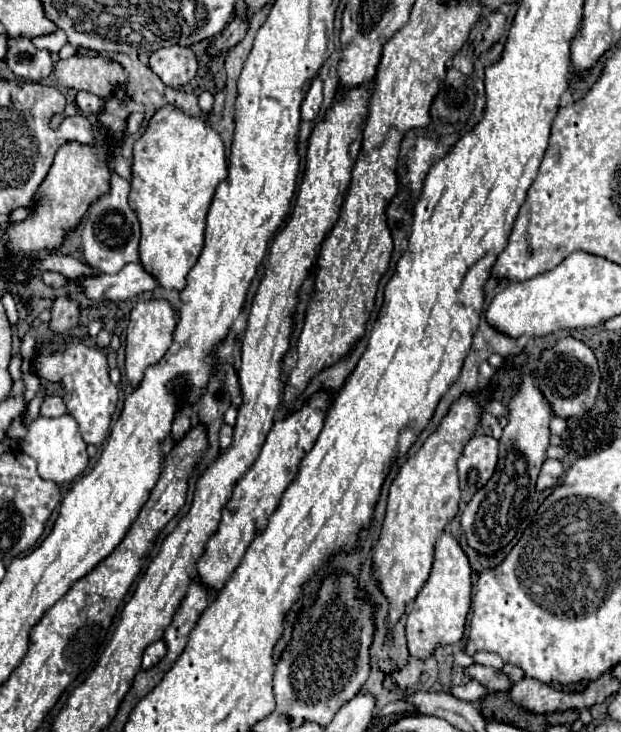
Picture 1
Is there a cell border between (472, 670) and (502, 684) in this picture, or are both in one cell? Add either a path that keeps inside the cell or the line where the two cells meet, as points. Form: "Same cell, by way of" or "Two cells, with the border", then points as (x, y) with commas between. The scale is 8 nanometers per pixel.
Same cell, by way of (487, 673)

